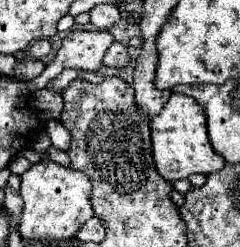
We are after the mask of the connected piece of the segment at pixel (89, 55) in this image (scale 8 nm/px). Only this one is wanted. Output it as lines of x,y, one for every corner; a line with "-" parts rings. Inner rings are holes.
69,31
57,57
29,85
43,89
51,79
55,79
67,67
99,71
103,67
101,63
103,55
107,53
113,41
115,41
113,35
107,31

